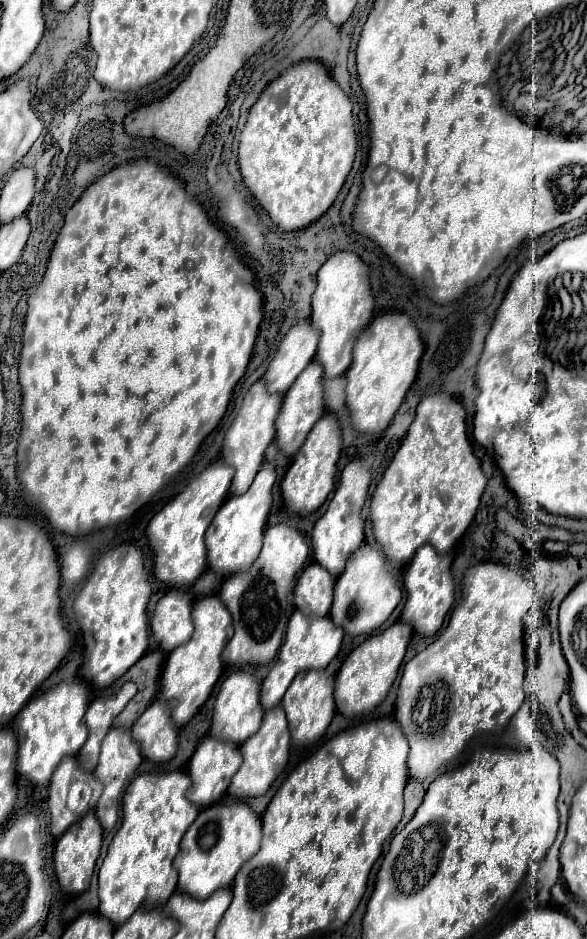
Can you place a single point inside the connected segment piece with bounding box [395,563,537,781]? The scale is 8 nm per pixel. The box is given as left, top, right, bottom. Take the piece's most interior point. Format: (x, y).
(470, 679)

